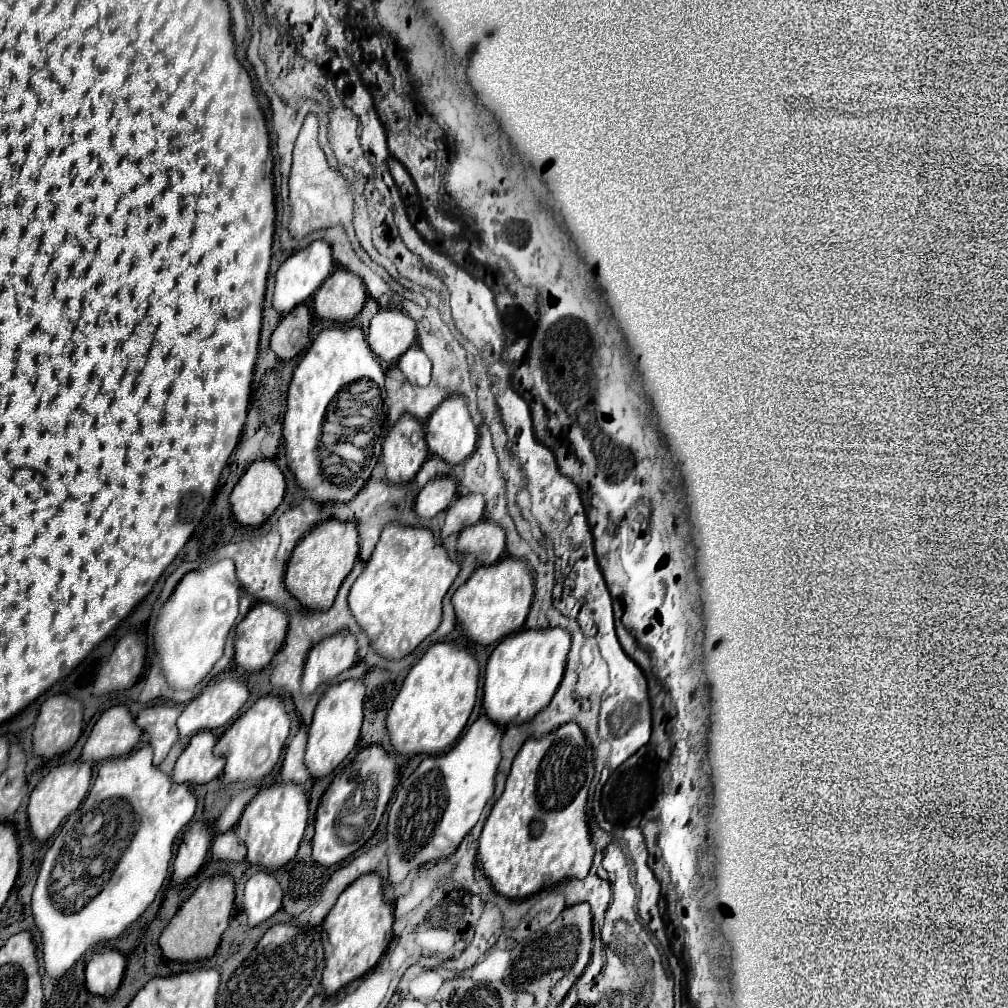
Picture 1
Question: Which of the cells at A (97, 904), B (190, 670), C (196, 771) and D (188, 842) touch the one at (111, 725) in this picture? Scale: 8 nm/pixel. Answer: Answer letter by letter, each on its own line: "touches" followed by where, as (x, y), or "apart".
A: touches (117, 756)
B: apart
C: apart
D: apart

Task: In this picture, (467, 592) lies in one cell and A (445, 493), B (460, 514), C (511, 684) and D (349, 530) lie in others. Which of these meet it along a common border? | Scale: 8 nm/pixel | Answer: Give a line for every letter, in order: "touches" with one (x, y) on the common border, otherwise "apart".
A: apart
B: apart
C: touches (507, 636)
D: apart

